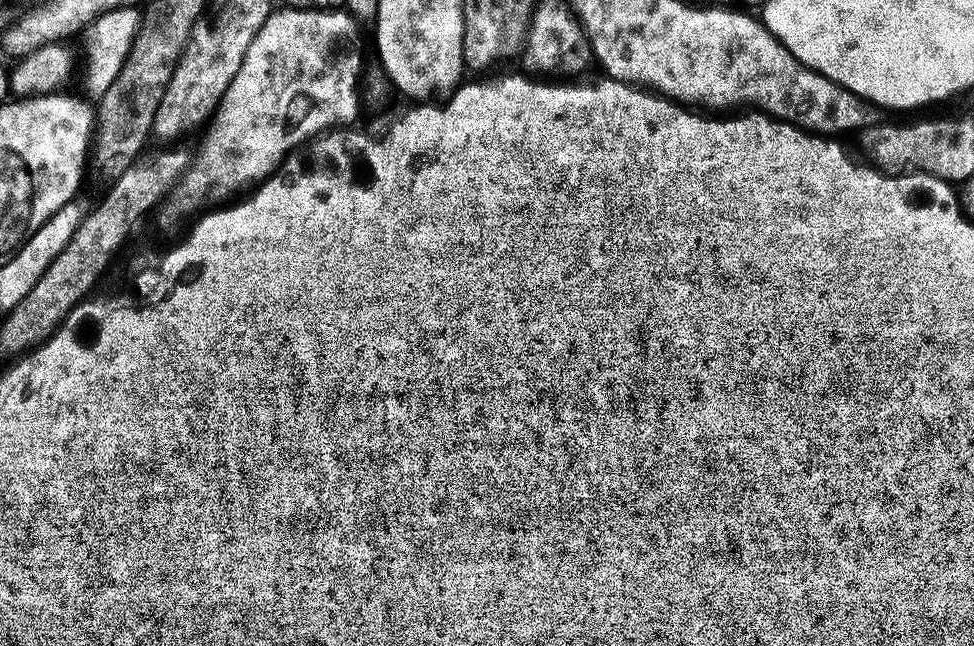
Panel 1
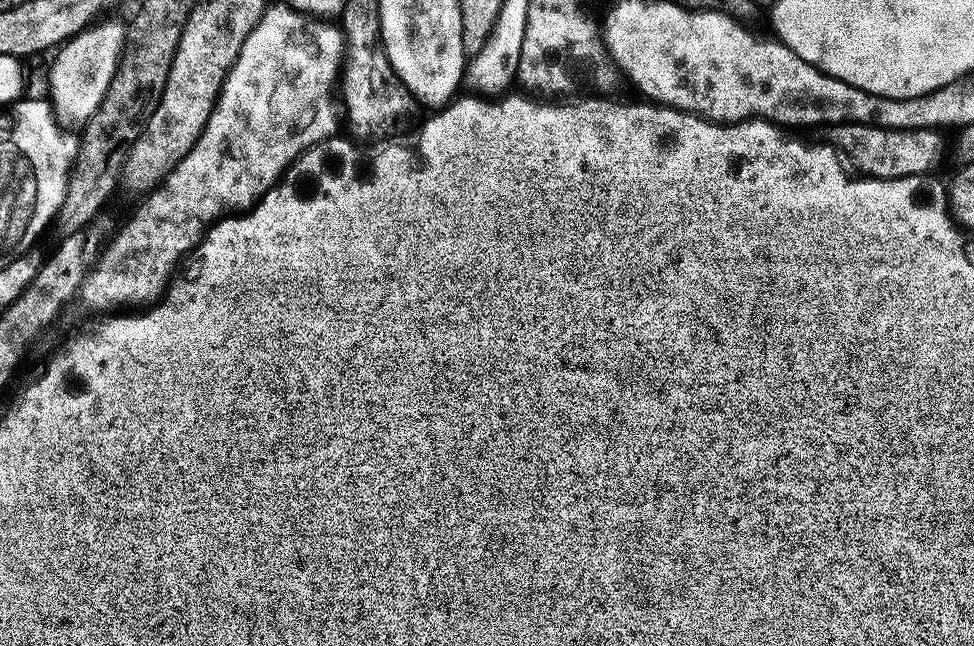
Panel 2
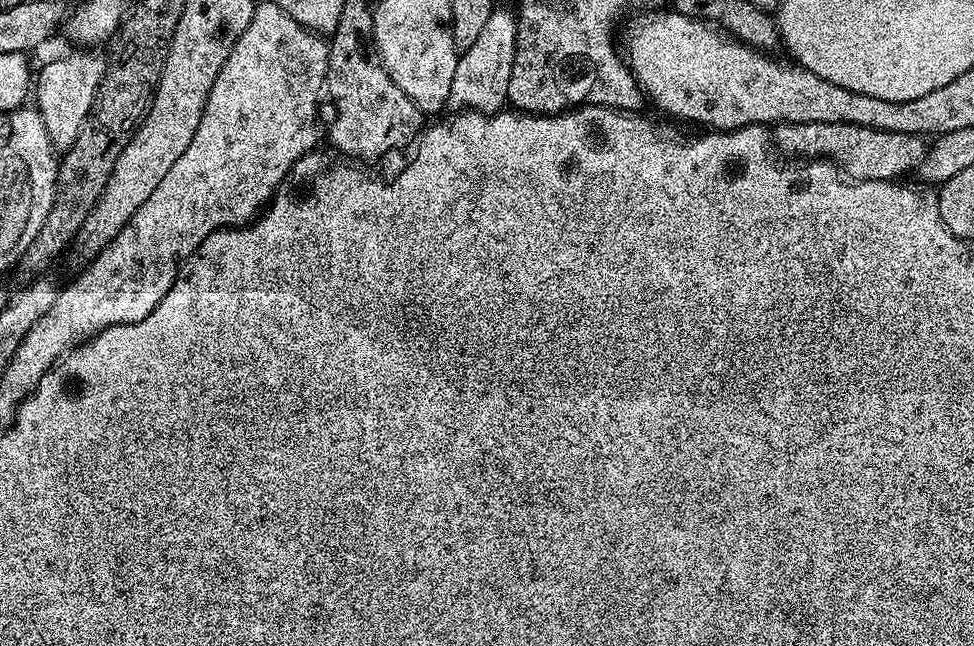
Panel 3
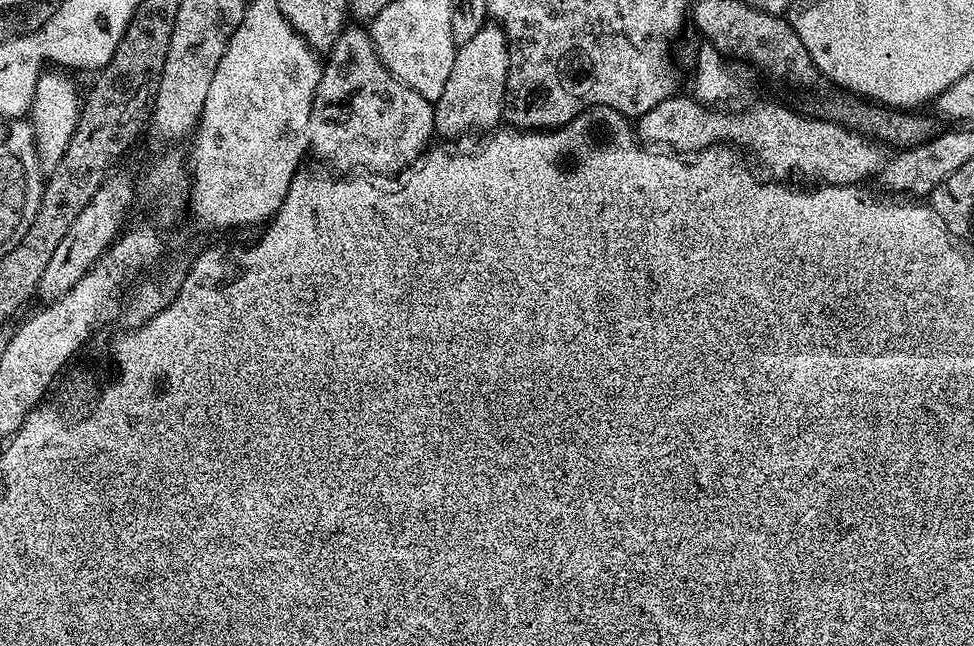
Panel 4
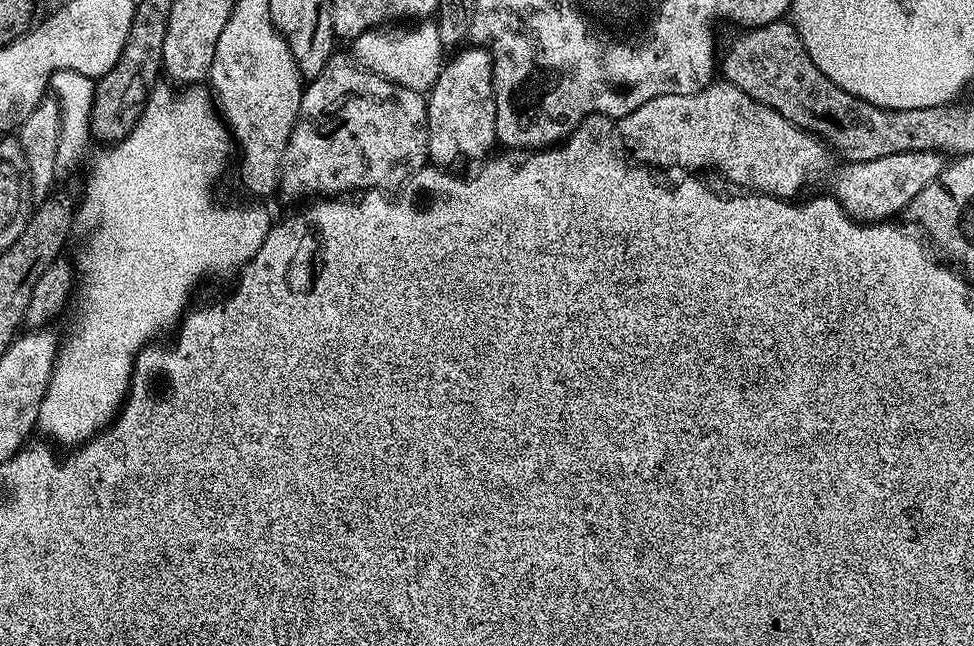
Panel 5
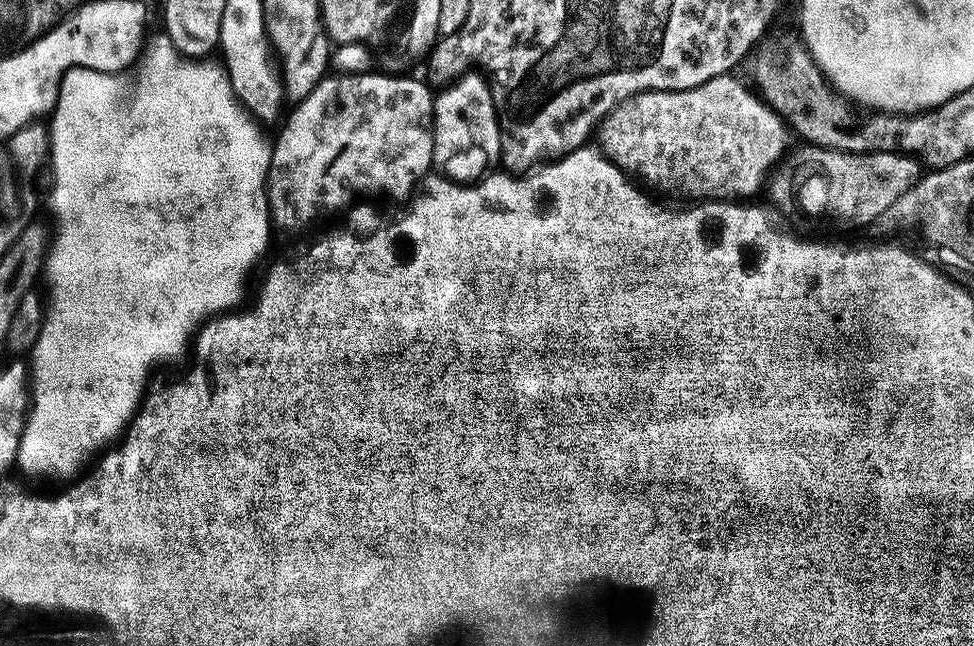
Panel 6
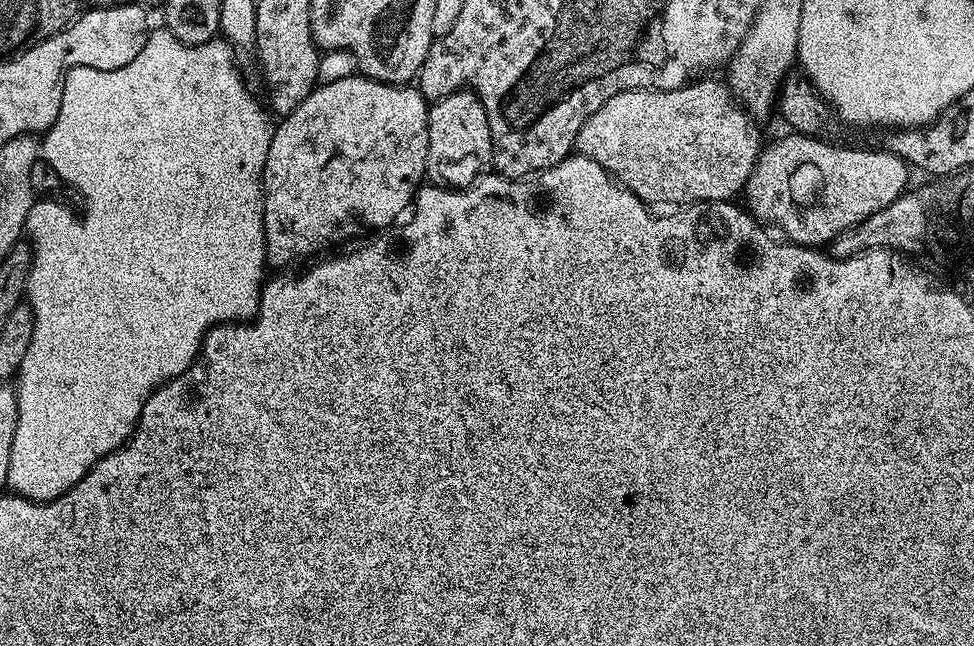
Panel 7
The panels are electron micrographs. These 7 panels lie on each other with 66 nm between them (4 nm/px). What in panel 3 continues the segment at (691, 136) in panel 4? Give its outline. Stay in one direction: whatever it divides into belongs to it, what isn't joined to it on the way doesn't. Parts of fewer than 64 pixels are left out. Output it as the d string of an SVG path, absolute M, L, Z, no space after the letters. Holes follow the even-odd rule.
M780 122L775 125L776 132L774 128L774 144L781 153L792 152L797 157L804 152L832 152L831 163L845 177L856 182L862 180L895 181L903 177L900 176L903 172L908 172L911 168L913 171L919 166L928 153L929 145L924 136L874 130L857 124L851 124L848 128L840 128L840 125L842 122L802 122L801 124Z

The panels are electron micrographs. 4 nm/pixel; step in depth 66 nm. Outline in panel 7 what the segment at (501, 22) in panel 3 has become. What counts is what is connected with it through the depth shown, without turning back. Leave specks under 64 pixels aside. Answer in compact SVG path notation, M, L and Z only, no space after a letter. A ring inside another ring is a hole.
M467 88L435 101L428 109L427 179L453 190L463 190L473 187L492 171L490 122L480 97Z

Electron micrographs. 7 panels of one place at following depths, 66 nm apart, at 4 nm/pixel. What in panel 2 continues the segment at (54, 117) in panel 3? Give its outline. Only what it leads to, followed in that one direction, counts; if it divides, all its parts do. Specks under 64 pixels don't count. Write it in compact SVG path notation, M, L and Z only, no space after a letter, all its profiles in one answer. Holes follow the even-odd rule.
M116 20L99 21L78 35L65 41L55 53L56 60L50 70L50 96L55 111L68 120L87 121L96 113L110 82L119 68L120 56L127 40L127 29Z

